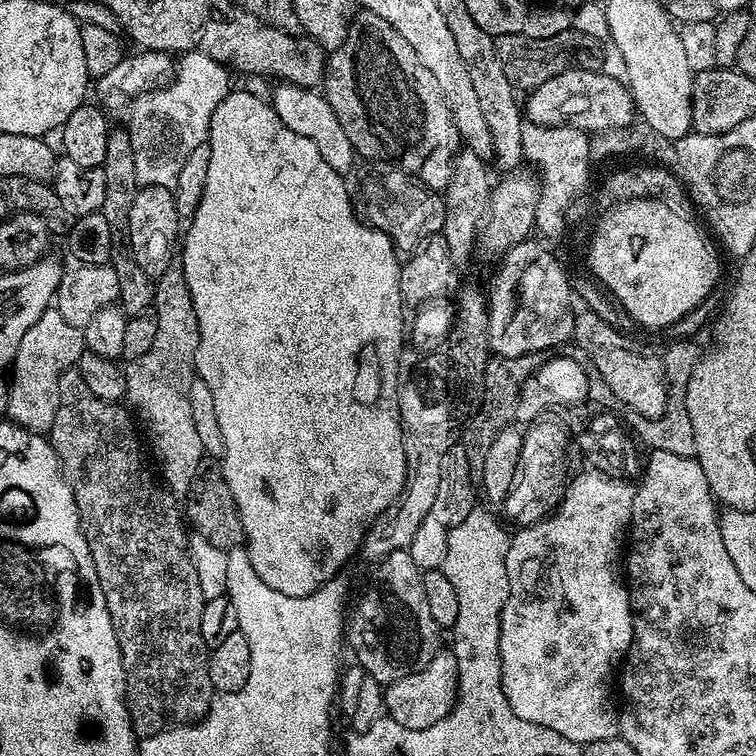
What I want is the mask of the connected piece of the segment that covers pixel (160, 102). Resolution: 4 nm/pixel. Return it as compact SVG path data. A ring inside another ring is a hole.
M189 52L181 55L178 60L178 67L175 69L171 83L165 88L159 88L157 92L142 93L135 97L128 108L128 124L126 131L130 138L130 146L134 150L134 170L136 179L141 185L162 186L163 188L175 188L178 182L178 174L182 166L198 146L208 139L210 130L210 118L230 91L228 85L229 69L219 64L214 58L204 56L200 52Z

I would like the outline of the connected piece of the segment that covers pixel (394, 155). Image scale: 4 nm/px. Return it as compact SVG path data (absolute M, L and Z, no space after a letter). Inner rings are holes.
M363 10L353 15L346 40L327 57L322 95L330 102L334 114L338 114L338 122L342 122L342 130L346 130L346 138L350 138L357 157L368 162L384 160L396 164L433 190L448 187L456 153L462 148L458 126L454 126L450 106L446 106L446 98L434 74L418 62L418 54L414 54L410 42L406 42L386 18L378 18L378 14Z

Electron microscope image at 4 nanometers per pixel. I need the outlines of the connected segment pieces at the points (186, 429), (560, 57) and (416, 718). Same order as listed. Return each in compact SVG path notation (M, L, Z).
M168 268L155 281L155 286L154 311L158 335L150 350L142 354L142 358L134 358L123 365L126 404L148 434L148 440L164 474L163 481L173 493L184 494L196 477L205 455L198 430L194 430L194 418L190 418L190 386L197 379L196 351L200 331L183 268Z
M573 30L554 34L554 38L530 38L522 34L506 34L495 37L498 62L502 62L502 70L506 70L506 78L513 89L531 90L542 86L554 74L562 74L568 68L589 68L599 72L603 66L604 49L602 44L587 34Z
M452 651L436 652L430 662L426 662L426 666L414 674L406 674L406 678L398 678L384 688L384 712L387 719L406 730L426 730L426 726L440 722L456 705L457 678L458 662Z

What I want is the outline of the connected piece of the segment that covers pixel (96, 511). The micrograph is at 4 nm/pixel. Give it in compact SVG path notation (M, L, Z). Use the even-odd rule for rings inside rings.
M69 366L58 378L58 414L54 414L50 439L52 449L60 463L62 474L74 494L74 502L78 506L80 525L84 531L86 542L90 546L92 561L98 574L98 582L102 586L102 594L106 598L106 606L110 610L110 622L114 626L114 634L118 638L120 657L124 667L124 698L128 701L128 713L132 719L132 729L137 737L153 736L182 724L195 724L204 719L208 707L212 704L214 689L210 682L208 654L210 645L202 638L202 610L200 605L200 588L196 588L196 572L192 572L192 564L188 564L188 556L184 556L184 536L180 536L180 527L186 523L182 508L176 505L177 497L163 483L158 482L144 469L144 458L140 454L140 442L136 434L137 425L134 416L123 403L111 404L102 398L94 398L90 394L90 386L82 378L79 367Z

